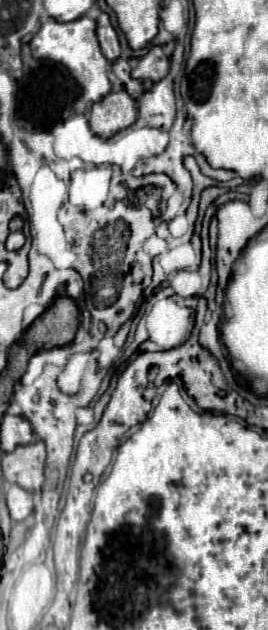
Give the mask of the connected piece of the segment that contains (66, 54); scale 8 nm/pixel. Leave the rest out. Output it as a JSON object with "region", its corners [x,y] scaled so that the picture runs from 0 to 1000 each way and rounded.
{"region":[[[306,25],[276,35],[246,35],[224,38],[194,29],[179,29],[142,54],[119,60],[112,67],[119,76],[119,89],[149,92],[149,95],[209,95],[216,102],[239,102],[254,108],[254,114],[269,114],[269,124],[284,127],[284,133],[299,133],[299,159],[284,159],[284,181],[321,178],[321,171],[336,171],[336,165],[373,162],[418,140],[410,127],[403,127],[403,95],[381,89],[373,83],[373,70],[358,60],[358,35],[328,25]]]}

